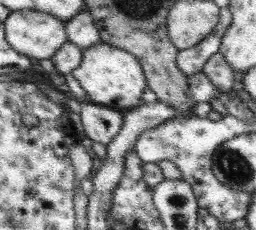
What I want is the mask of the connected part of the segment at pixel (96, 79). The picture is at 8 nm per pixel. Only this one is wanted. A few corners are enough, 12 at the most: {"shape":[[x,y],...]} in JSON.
{"shape":[[100,42],[73,72],[93,103],[147,104],[147,71],[132,51]]}

